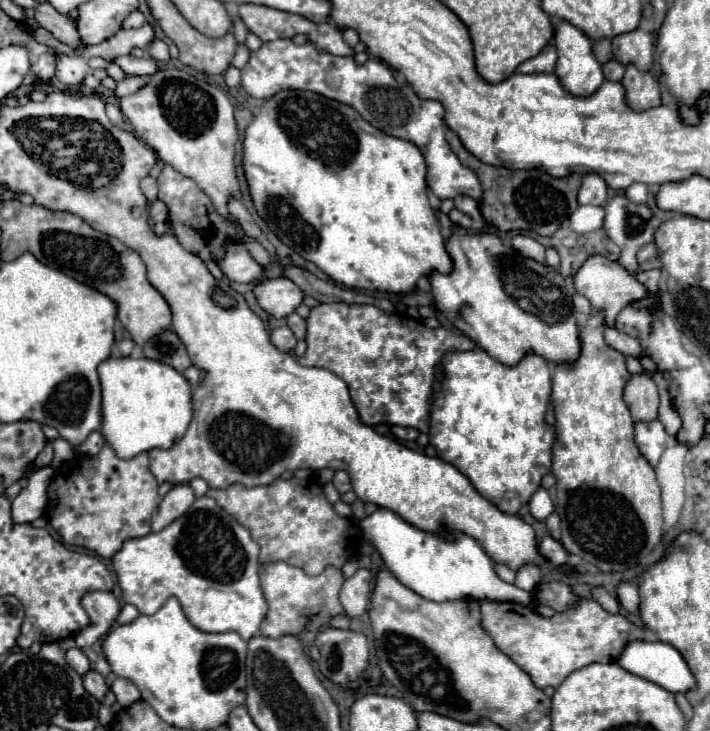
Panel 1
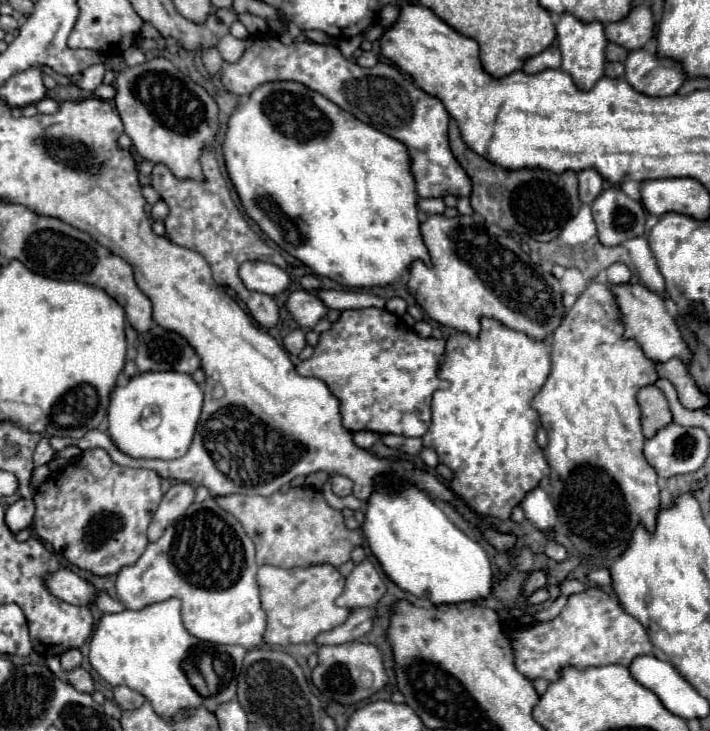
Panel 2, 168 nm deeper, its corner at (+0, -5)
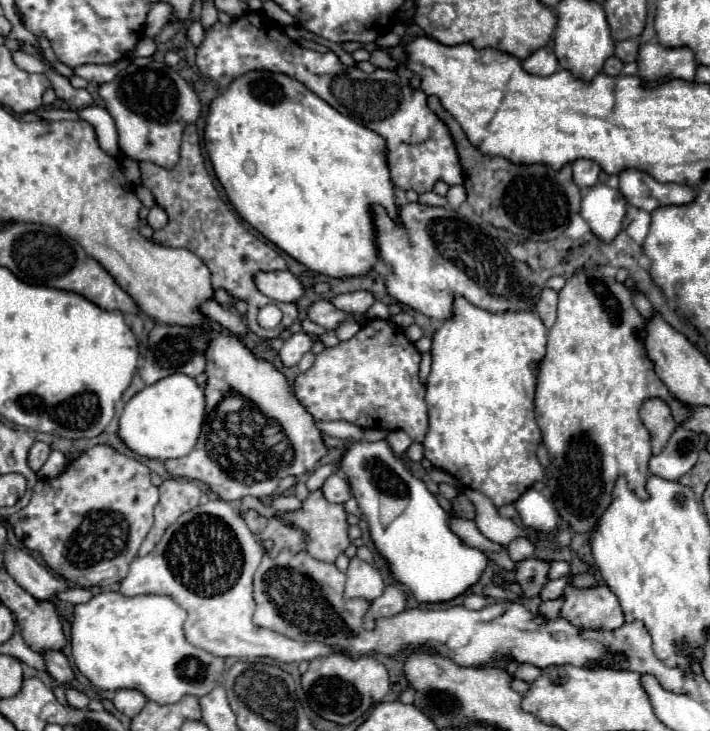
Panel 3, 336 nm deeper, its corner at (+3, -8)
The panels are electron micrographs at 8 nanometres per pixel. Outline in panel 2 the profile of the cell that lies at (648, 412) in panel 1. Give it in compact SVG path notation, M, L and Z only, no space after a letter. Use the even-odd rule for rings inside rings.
M641 387L637 393L637 403L641 409L641 425L643 425L643 435L645 437L653 437L657 433L657 429L669 425L673 421L667 399L663 397L663 393L653 387Z

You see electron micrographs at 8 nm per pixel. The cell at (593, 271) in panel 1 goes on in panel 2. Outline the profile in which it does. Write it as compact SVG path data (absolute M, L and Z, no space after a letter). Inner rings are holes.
M623 283L623 285L609 285L615 303L621 311L621 325L625 327L623 339L635 339L639 343L639 347L643 349L643 353L651 359L651 361L667 361L671 357L679 357L681 361L689 361L691 353L685 345L685 341L681 339L681 333L673 321L673 317L667 313L665 309L665 299L653 291L649 291L647 287L639 285L639 283Z

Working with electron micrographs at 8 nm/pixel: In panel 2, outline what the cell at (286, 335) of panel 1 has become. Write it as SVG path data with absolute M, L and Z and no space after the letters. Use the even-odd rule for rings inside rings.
M301 329L291 331L291 333L283 339L283 347L285 347L289 353L299 355L299 353L301 353L301 349L305 347L305 333L303 333Z

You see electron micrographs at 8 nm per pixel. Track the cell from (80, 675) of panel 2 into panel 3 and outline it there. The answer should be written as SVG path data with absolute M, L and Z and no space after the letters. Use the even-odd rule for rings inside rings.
M44 650L42 652L46 670L50 676L54 676L58 682L70 682L74 678L74 672L68 664L68 658L62 651L58 650Z

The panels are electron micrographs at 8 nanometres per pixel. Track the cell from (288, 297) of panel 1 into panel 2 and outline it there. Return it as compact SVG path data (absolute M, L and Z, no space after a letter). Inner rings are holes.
M305 289L289 293L285 301L285 309L293 315L293 319L303 329L311 329L327 313L327 307L319 301L319 297Z

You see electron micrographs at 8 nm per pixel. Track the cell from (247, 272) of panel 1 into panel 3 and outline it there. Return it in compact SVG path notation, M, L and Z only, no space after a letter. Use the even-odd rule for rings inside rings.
M288 270L260 272L258 274L258 288L262 288L262 292L266 292L266 296L270 296L278 302L296 302L304 294L304 286Z

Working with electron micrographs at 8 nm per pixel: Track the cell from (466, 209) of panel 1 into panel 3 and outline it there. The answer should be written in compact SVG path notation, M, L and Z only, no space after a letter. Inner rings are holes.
M460 184L460 186L450 186L450 190L448 190L448 194L446 194L446 200L448 200L448 204L454 208L454 210L458 210L458 206L466 200L466 190L464 190L464 186Z

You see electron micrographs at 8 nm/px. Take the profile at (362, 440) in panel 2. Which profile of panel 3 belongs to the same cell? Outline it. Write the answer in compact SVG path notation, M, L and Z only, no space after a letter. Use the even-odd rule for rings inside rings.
M326 464L326 466L320 466L310 478L308 478L308 482L306 482L306 486L308 486L308 490L312 492L312 490L318 490L320 486L322 486L322 482L324 482L324 478L330 474L334 470L334 466L332 464Z

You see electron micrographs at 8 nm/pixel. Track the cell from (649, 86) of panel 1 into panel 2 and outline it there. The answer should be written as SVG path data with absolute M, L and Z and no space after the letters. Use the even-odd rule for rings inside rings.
M639 49L629 53L625 61L625 81L647 97L671 97L685 81L685 73L677 61L655 59L655 55Z

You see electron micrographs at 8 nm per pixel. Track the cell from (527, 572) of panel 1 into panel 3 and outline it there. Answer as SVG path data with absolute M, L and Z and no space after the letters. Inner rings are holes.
M516 538L516 540L512 540L506 550L508 550L512 562L520 562L520 560L526 560L526 558L534 556L534 544L528 538Z

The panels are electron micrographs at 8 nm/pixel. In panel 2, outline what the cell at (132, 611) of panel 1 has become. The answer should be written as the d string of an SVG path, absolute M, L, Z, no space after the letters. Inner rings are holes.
M99 593L95 605L97 605L103 613L121 613L121 611L125 611L125 605L119 603L119 601L115 601L115 599L111 599L107 593Z

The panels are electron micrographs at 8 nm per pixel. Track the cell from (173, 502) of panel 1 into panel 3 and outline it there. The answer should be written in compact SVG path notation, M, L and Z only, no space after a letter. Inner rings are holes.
M168 478L160 486L160 502L154 508L154 526L140 546L138 556L146 556L162 538L164 530L178 520L178 516L190 512L198 506L202 490L186 478Z

